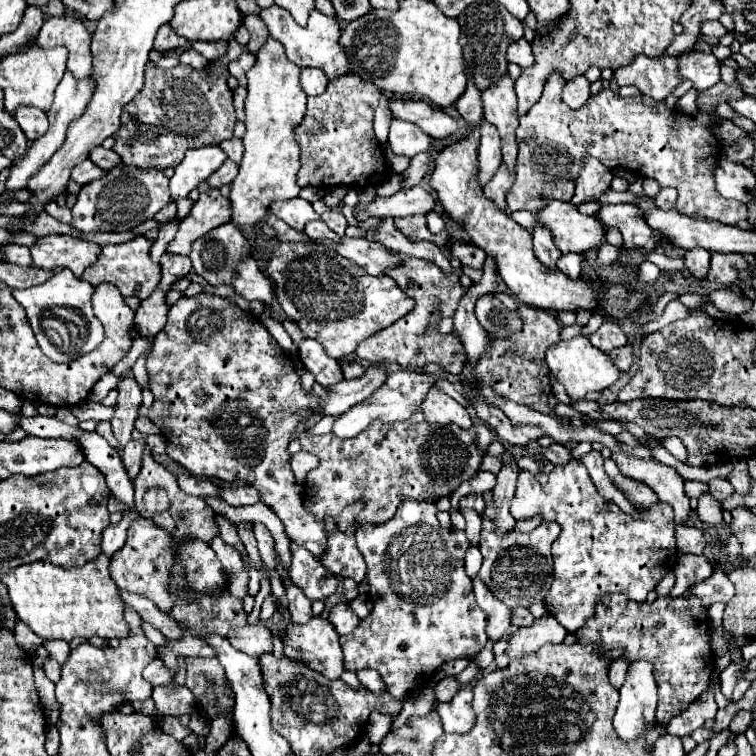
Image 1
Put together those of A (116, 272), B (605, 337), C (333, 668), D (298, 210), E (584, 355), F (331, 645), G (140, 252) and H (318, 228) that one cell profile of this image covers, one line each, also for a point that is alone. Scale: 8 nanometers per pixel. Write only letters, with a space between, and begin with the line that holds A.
A G
B
C F
D
E
H

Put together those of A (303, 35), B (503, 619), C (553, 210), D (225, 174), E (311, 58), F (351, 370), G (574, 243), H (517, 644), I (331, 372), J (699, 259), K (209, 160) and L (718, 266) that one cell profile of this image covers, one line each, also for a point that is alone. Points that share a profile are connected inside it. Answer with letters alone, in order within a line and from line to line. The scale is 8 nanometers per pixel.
A E
B
C G
D
F
H
I
J
K
L

